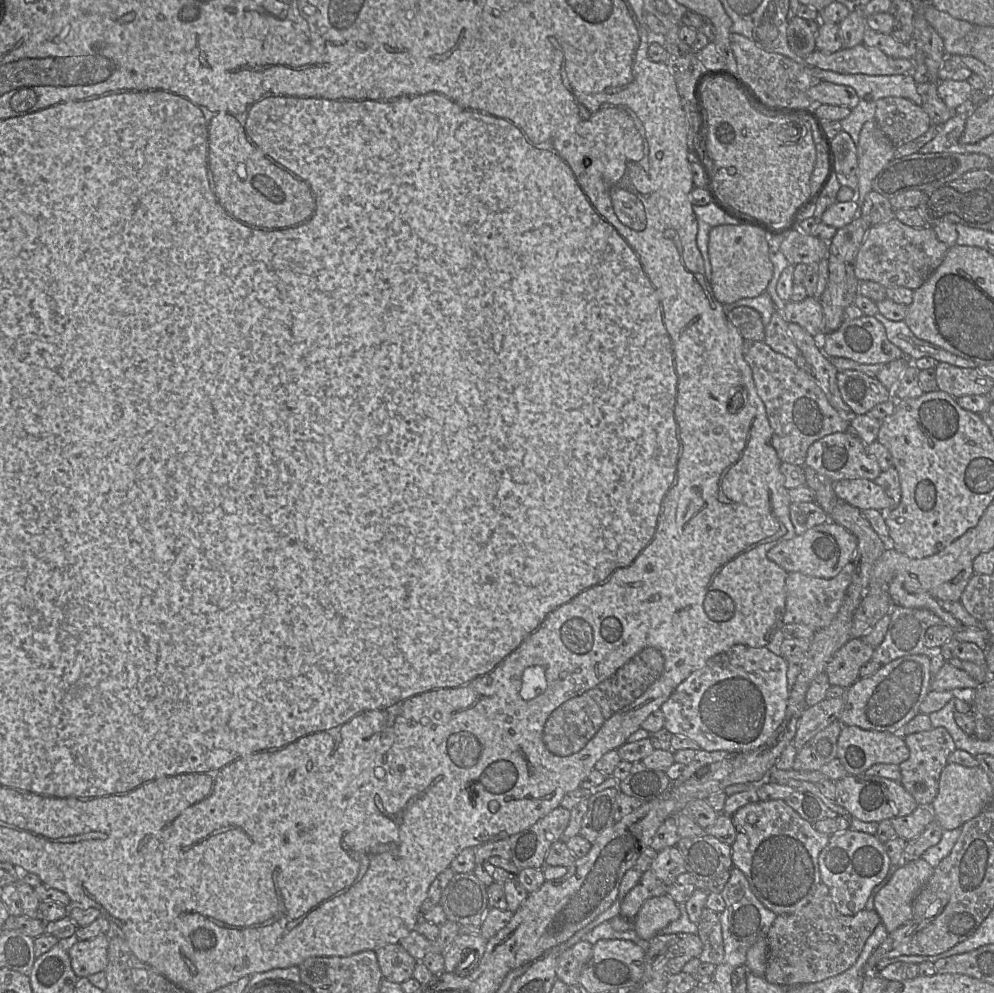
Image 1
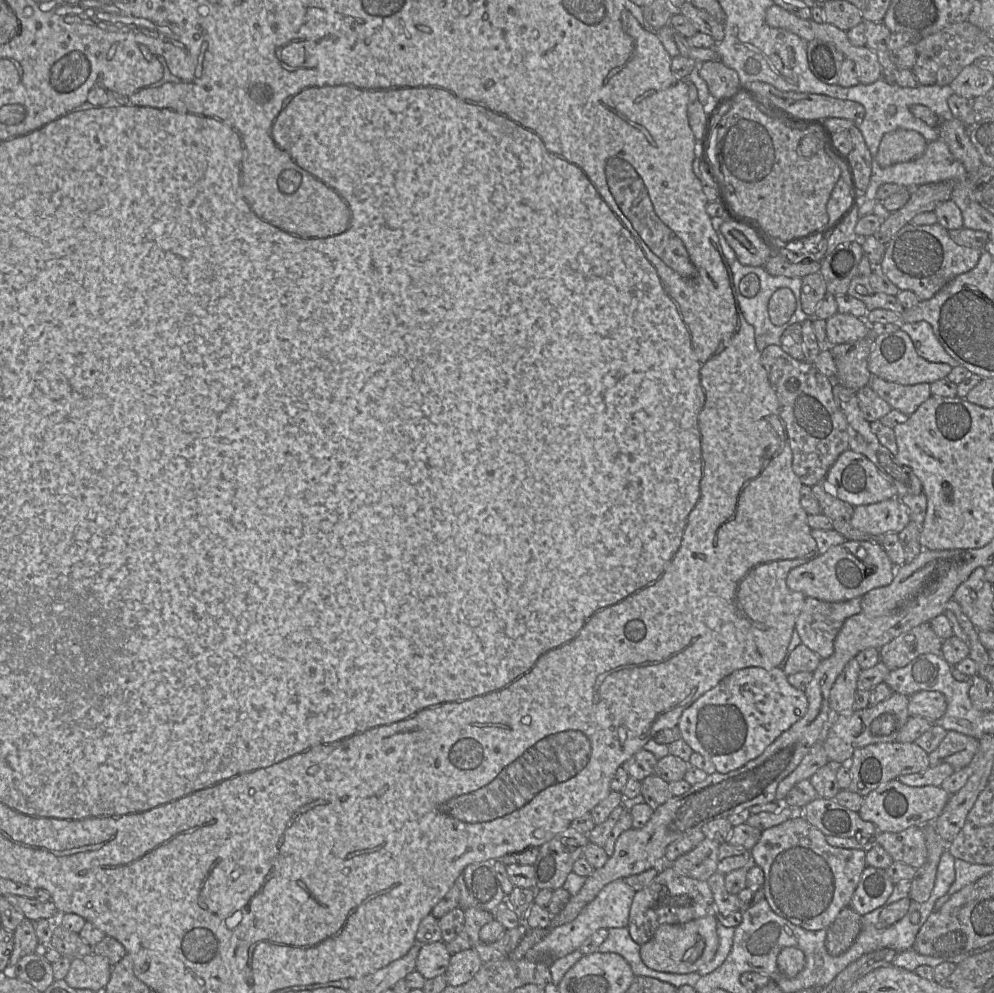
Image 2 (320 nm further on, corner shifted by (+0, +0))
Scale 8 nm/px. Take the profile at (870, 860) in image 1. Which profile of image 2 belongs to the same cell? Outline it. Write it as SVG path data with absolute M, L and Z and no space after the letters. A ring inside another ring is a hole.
M867 865L861 874L850 906L861 916L885 907L894 885L886 870Z

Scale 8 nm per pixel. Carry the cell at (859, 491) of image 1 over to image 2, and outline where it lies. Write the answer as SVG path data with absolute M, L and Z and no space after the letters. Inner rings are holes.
M898 498L855 506L851 525L872 537L901 532L911 521L907 507Z

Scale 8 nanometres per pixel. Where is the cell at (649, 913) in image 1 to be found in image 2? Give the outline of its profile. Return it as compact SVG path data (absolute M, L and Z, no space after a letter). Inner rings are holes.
M707 915L683 924L663 924L657 928L653 937L640 946L643 963L659 972L688 974L698 969L715 955L719 938L717 935L717 918Z

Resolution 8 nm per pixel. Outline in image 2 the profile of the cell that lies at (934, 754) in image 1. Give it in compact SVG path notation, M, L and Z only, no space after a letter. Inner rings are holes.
M948 731L939 746L928 754L929 764L933 767L948 763L958 770L970 764L978 748L978 739L956 731Z

